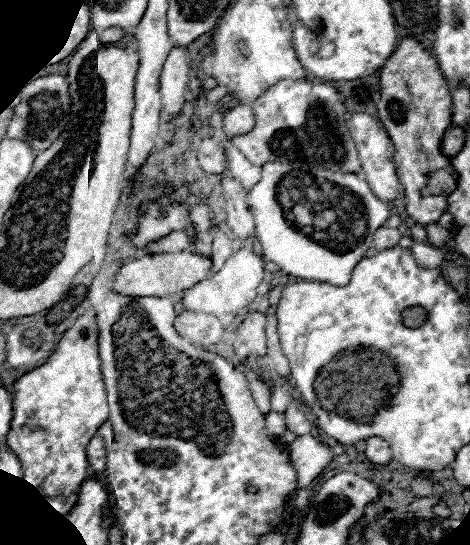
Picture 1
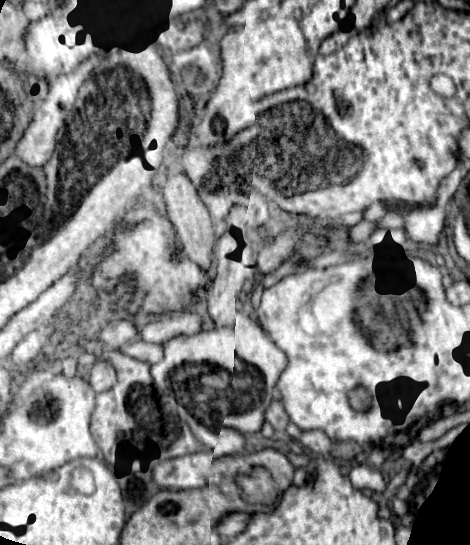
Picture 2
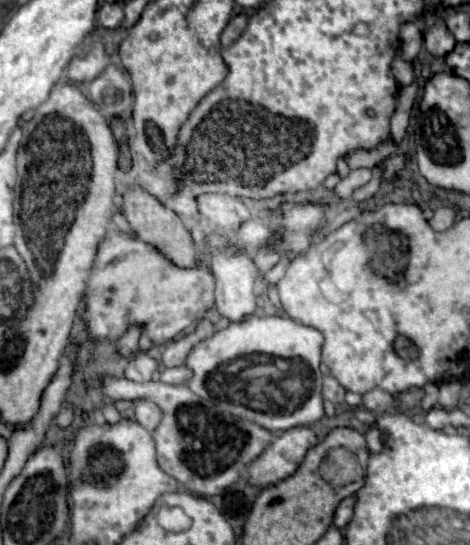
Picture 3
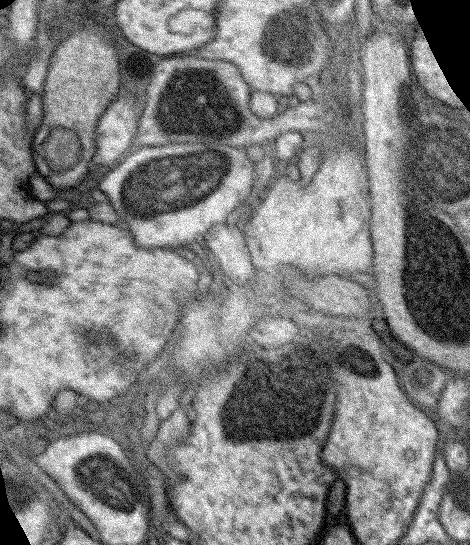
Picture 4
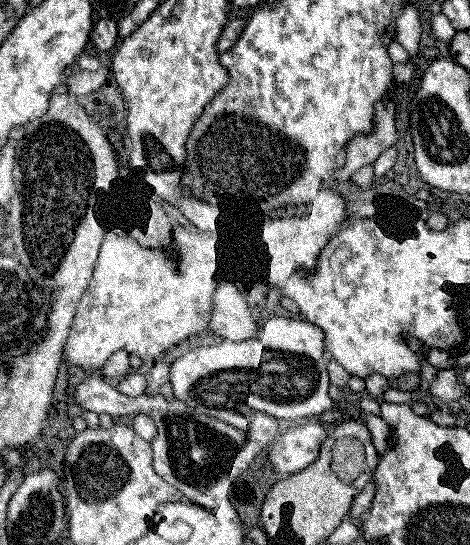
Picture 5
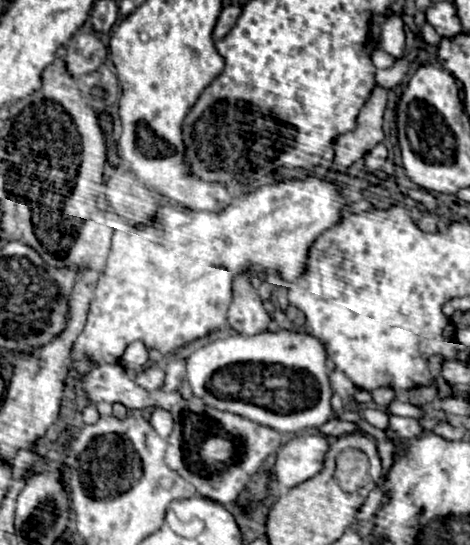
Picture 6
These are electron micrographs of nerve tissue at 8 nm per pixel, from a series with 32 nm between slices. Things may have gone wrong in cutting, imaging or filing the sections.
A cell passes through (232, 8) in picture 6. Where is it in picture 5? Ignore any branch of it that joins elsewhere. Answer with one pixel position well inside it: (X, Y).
(231, 34)

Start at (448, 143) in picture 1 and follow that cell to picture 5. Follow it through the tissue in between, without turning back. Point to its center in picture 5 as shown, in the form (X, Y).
(363, 502)

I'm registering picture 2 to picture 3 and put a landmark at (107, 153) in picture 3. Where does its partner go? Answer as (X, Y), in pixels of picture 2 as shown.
(167, 122)

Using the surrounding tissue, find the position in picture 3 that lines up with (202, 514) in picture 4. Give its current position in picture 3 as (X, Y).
(368, 72)

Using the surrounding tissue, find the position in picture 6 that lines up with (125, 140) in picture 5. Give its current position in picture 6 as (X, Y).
(116, 123)

